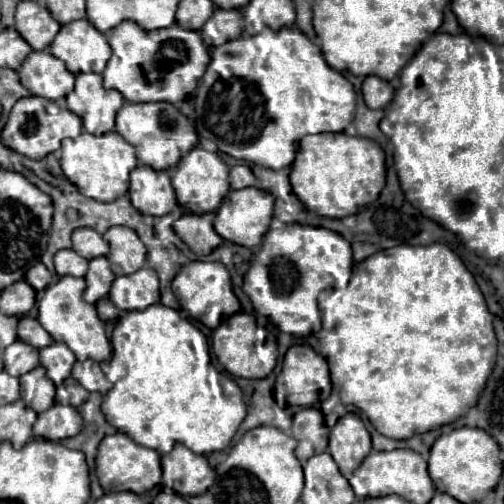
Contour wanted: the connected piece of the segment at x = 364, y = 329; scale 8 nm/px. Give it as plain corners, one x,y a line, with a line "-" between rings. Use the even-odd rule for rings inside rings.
429,244
429,246
395,246
389,250
381,250
373,256
369,256
363,262
355,262
353,259
353,268
351,268
351,278
347,278
347,282
339,282
339,286
333,288
325,288
319,294
319,310
321,310
321,330
317,334
311,334
319,340
319,352
327,358
329,364
330,378
333,386
339,392
339,398
343,404
353,404
357,406
369,422
373,424
373,428
387,436
387,438
411,438
413,434
423,434
435,428
441,428
443,424
451,424
457,418
461,418
471,406
477,404
477,398
495,366
495,354
497,354
497,338
493,332
493,316
487,310
485,298
473,278
473,274
465,268
465,264
461,262
461,258
445,244

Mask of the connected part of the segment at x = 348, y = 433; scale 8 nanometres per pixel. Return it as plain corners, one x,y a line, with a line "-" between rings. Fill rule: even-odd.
357,414
339,418
329,434
329,454
337,462
341,474
349,478
353,470
371,452
371,436

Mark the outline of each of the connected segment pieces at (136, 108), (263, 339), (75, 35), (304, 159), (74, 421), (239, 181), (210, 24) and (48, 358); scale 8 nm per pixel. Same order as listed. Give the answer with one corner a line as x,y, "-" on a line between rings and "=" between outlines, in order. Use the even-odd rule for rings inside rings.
165,102
155,104
125,104
117,112
117,126
115,130
137,150
137,158
155,170
167,170
175,166
181,156
195,146
197,134
189,120
173,106
=
245,312
233,314
227,322
223,322
219,328
215,328
215,332
213,332
213,352
219,360
219,364
229,374
241,376
241,378
265,378
277,362
275,338
265,328
259,328
259,326
255,328
255,316
249,316
-
251,318
253,318
253,328
251,328
-
251,344
255,344
253,350
251,350
=
89,20
63,24
49,50
55,58
63,60
67,70
73,74
103,72
107,60
111,58
107,38
93,28
=
347,134
303,136
291,166
291,186
297,198
319,216
345,218
377,200
385,186
385,156
377,142
=
53,404
49,410
37,416
37,422
33,424
33,434
47,440
63,440
75,436
81,430
81,424
83,420
77,408
=
237,164
237,166
231,168
229,182
231,182
233,190
237,190
237,188
249,188
249,186
255,186
255,176
253,176
249,166
=
215,10
201,28
207,46
221,46
243,34
243,16
239,10
=
53,342
39,350
41,366
47,370
47,376
59,386
65,378
71,376
71,366
75,362
75,354
61,342

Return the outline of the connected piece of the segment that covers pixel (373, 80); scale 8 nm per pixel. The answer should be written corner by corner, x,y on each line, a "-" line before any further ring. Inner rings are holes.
367,76
363,80
363,98
365,104
373,110
383,110
393,98
393,86
377,76

